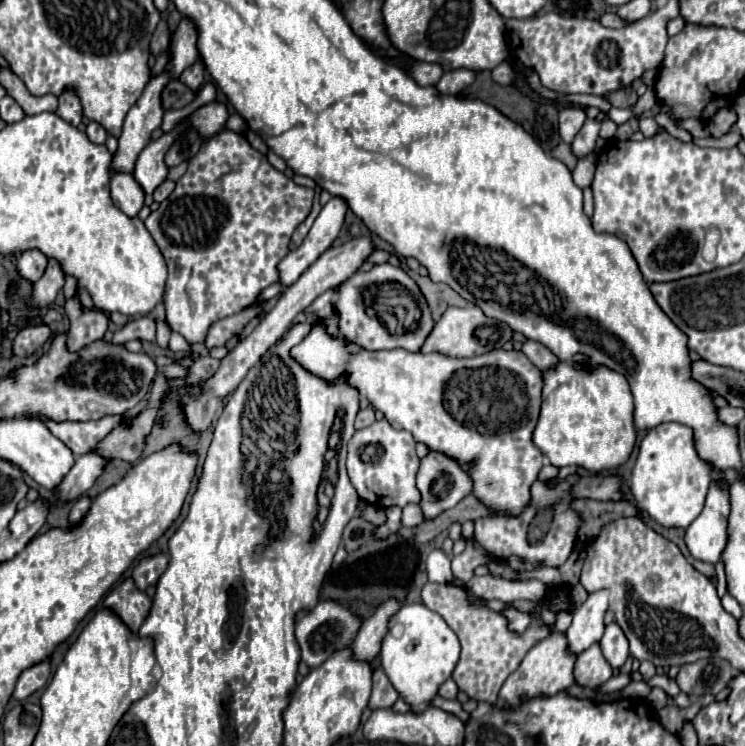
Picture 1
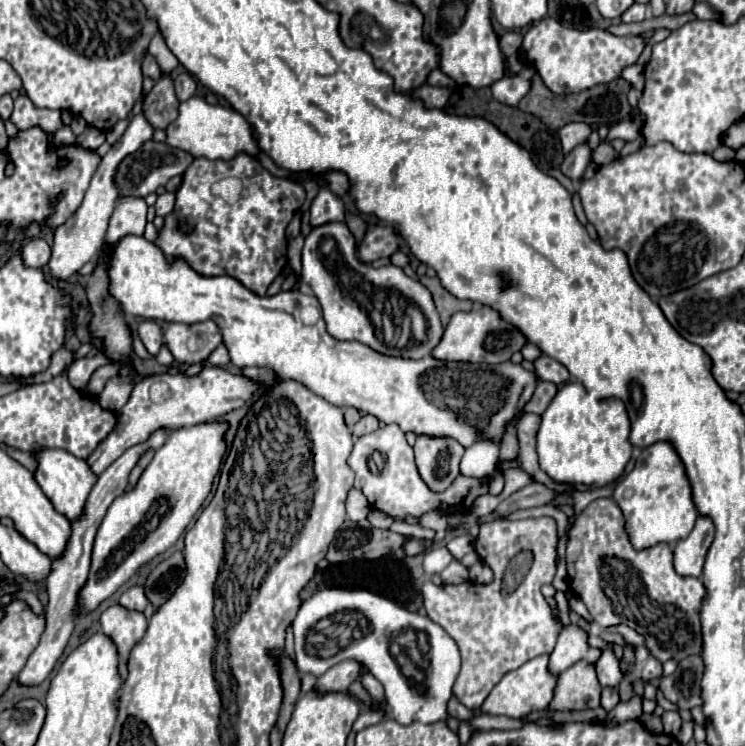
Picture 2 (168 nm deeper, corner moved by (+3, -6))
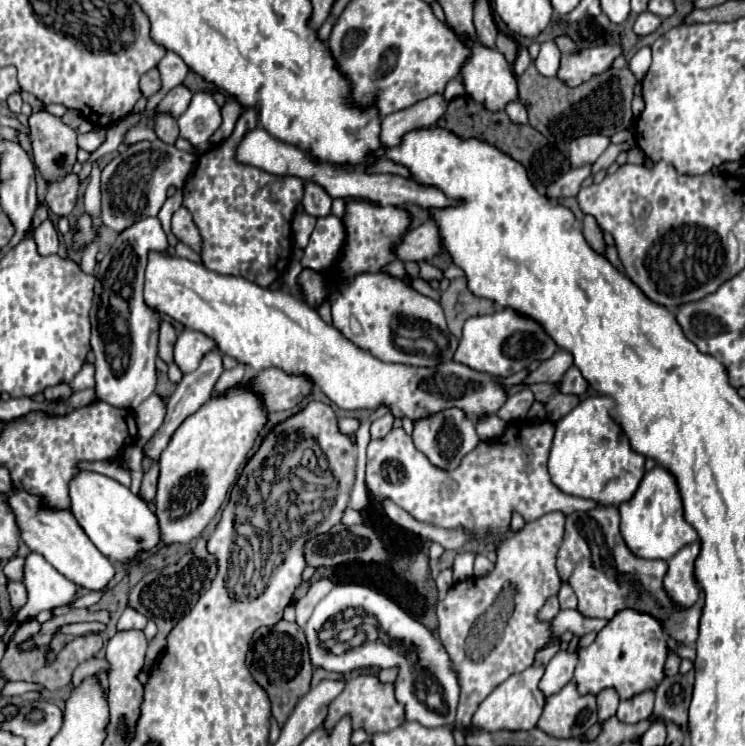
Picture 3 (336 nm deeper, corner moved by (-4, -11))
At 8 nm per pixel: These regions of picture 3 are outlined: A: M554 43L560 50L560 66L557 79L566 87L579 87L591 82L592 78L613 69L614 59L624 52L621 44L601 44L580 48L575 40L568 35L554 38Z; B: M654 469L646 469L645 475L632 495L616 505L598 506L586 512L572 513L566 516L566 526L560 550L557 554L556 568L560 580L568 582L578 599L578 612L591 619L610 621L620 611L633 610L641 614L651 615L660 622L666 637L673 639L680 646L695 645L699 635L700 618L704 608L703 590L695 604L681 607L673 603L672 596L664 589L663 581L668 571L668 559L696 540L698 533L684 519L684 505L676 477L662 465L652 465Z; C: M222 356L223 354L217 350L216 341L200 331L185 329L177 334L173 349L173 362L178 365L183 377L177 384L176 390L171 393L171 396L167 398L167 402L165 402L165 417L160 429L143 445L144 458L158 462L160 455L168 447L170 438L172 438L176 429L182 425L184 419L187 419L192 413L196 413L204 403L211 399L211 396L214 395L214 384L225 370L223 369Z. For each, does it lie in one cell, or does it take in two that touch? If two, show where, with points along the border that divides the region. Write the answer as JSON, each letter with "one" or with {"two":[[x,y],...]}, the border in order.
{"A":"one","B":{"two":[[617,506],[620,517],[619,531],[625,544],[638,556],[666,560]]},"C":{"two":[[216,350],[208,352],[201,359],[197,367],[183,374]]}}

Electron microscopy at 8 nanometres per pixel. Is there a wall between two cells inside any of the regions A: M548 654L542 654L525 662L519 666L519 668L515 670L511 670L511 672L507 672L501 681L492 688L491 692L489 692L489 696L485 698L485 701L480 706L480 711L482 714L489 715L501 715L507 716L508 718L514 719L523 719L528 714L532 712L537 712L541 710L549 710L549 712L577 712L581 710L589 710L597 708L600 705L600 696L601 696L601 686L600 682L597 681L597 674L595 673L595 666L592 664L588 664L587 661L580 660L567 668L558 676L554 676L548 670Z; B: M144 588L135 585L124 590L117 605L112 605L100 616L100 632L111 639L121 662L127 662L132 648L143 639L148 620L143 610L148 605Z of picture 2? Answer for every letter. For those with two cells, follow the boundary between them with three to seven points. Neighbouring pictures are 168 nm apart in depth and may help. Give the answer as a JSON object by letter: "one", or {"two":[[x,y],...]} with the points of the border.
{"A":{"two":[[557,676],[552,689],[552,698],[547,708]]},"B":{"two":[[118,603],[128,609],[142,613]]}}

